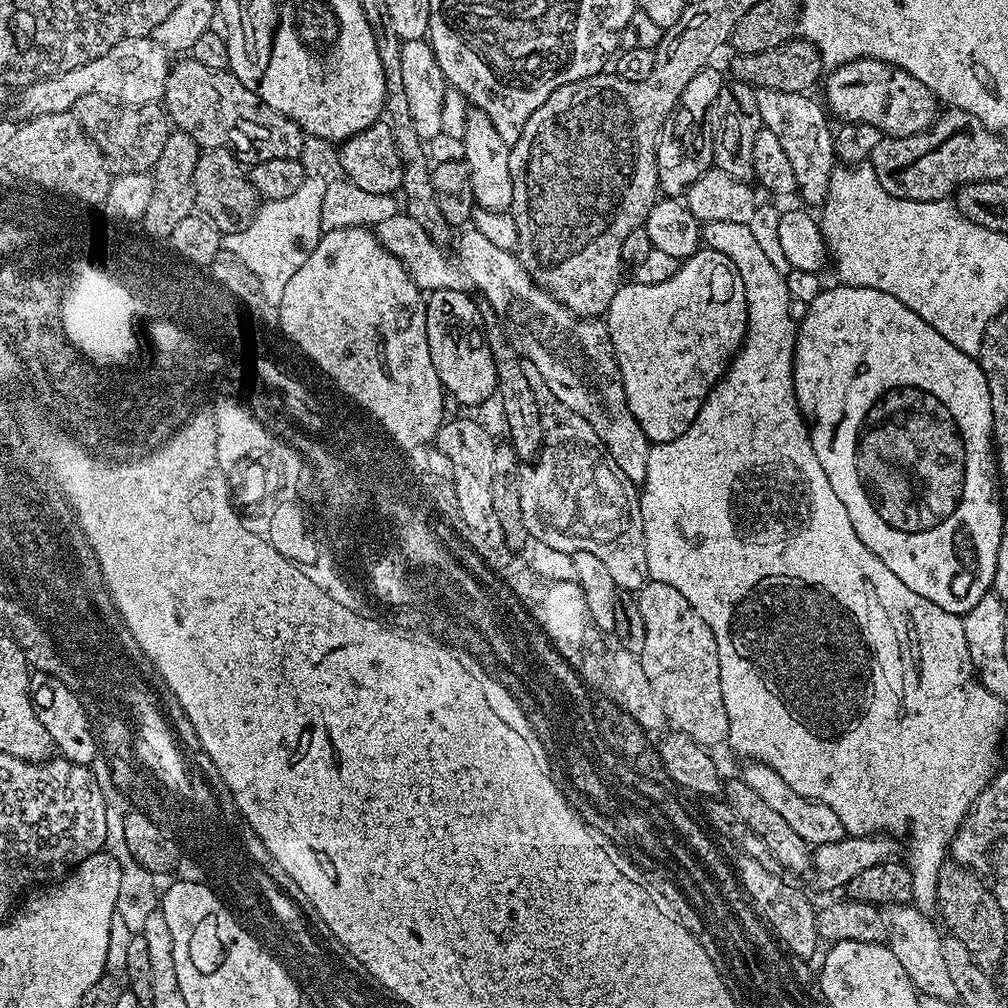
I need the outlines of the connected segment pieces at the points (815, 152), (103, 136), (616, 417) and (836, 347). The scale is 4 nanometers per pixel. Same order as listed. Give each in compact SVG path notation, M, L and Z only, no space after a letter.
M769 88L756 93L761 125L774 130L782 150L786 150L786 158L790 158L790 167L794 169L798 196L808 204L820 206L828 197L830 174L837 159L832 152L833 125L828 125L825 109L821 105L820 109L810 97L802 92L779 92Z
M83 96L78 98L74 111L86 135L99 146L105 160L120 164L121 173L147 173L156 167L170 131L168 114L159 103L125 106L104 96Z
M397 214L392 218L378 222L374 229L380 244L402 266L408 269L410 278L420 287L421 292L431 294L438 290L458 290L469 294L484 292L483 303L500 320L500 325L504 327L504 333L508 335L508 340L518 350L518 354L524 360L529 360L535 365L535 369L542 374L546 380L549 390L560 404L565 404L574 414L578 414L598 434L598 438L604 444L604 449L618 462L618 467L626 478L633 484L643 485L646 478L646 458L650 441L638 426L634 414L630 414L630 406L626 402L626 394L622 386L622 374L616 361L616 351L612 345L612 339L608 333L607 323L600 318L581 318L574 315L566 306L562 306L551 294L540 288L530 278L530 274L520 265L519 259L513 253L502 250L494 246L494 242L488 241L481 232L469 230L469 232L459 233L458 243L455 245L456 256L447 256L445 249L441 245L434 243L430 234L414 222L406 214Z
M837 283L836 288L820 292L808 304L804 320L799 321L796 329L796 349L794 350L794 390L798 398L800 412L808 424L808 437L818 454L818 463L834 486L834 494L844 507L844 515L850 518L852 532L866 545L879 560L886 562L887 568L897 578L902 578L914 594L930 598L934 606L950 610L950 614L963 617L964 613L974 610L984 596L993 591L995 567L998 563L999 542L1003 534L1003 522L1006 519L1004 508L1000 505L1000 496L996 493L998 485L998 460L994 455L994 437L992 434L992 403L986 374L980 368L979 359L962 354L958 346L946 342L934 326L930 326L914 310L902 306L898 298L882 294L882 290L852 288L849 284Z

